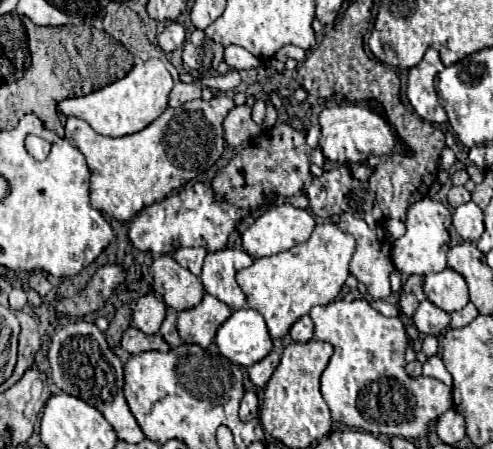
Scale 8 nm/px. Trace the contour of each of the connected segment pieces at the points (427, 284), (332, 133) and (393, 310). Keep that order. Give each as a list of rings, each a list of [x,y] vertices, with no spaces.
[[[452,268],[424,276],[424,294],[432,304],[446,312],[462,310],[470,302],[466,280]]]
[[[340,104],[340,106],[330,106],[324,108],[318,116],[322,134],[320,134],[320,148],[324,156],[332,162],[342,162],[342,164],[354,164],[354,162],[366,162],[368,156],[386,156],[394,148],[394,134],[390,124],[372,112],[370,108],[362,108],[356,104]]]
[[[383,300],[370,301],[373,308],[378,310],[382,315],[386,317],[397,317],[399,316],[399,310],[396,306],[390,304],[389,302]]]

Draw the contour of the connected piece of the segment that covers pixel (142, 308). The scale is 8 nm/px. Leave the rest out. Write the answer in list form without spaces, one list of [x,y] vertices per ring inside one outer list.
[[[142,296],[136,302],[132,314],[132,326],[142,330],[144,334],[156,334],[166,318],[166,306],[156,296]]]

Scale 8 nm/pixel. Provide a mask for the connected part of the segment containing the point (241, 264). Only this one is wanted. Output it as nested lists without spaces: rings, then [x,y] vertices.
[[[224,248],[218,252],[208,252],[204,260],[204,268],[200,274],[200,280],[204,284],[204,290],[218,298],[220,302],[228,304],[230,310],[240,310],[246,306],[246,294],[236,282],[236,272],[240,268],[246,268],[254,262],[250,254],[244,250]]]

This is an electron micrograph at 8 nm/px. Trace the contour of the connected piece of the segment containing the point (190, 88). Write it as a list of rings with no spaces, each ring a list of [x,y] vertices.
[[[178,80],[174,84],[174,88],[172,88],[172,92],[170,92],[170,102],[168,104],[172,108],[178,108],[178,106],[190,102],[190,100],[200,98],[200,92],[202,92],[202,86],[198,86],[198,84],[186,84],[186,82]]]

